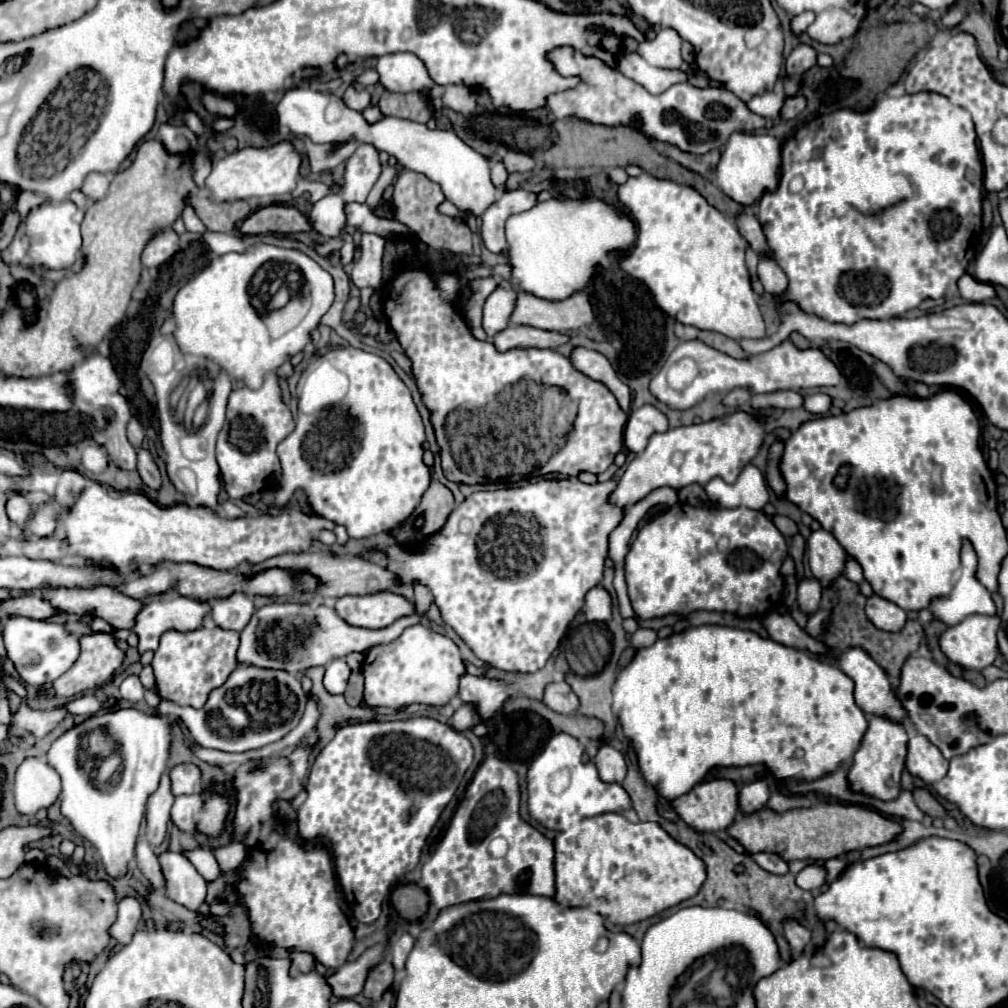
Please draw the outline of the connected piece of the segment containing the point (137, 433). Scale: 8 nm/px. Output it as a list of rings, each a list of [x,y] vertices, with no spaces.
[[[131,420],[129,422],[129,426],[127,426],[127,438],[129,438],[129,442],[131,442],[131,446],[135,448],[135,450],[139,450],[141,446],[143,446],[143,440],[145,440],[145,432],[143,432],[143,426],[139,424],[139,420]]]

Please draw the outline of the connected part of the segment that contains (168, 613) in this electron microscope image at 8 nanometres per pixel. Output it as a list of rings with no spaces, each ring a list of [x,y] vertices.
[[[169,594],[163,600],[147,602],[135,616],[135,624],[131,628],[131,632],[139,636],[139,654],[145,650],[157,650],[159,638],[169,630],[187,632],[201,628],[201,622],[207,614],[209,604],[175,594]]]

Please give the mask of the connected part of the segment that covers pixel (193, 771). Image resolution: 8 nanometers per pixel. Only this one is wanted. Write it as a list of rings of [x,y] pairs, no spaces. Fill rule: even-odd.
[[[179,764],[171,768],[171,790],[175,796],[195,794],[201,786],[201,770],[195,764]]]

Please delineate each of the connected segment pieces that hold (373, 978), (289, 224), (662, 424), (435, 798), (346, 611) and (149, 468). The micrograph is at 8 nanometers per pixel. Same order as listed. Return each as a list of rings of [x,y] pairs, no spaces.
[[[383,960],[371,968],[363,986],[363,996],[373,1002],[379,1002],[379,998],[383,996],[383,992],[389,988],[391,982],[393,982],[393,966],[387,960]]]
[[[269,204],[253,214],[249,214],[241,226],[241,234],[257,236],[257,234],[295,234],[309,232],[311,224],[305,214],[301,214],[295,206],[285,204]]]
[[[641,406],[629,414],[625,426],[625,446],[631,452],[643,452],[647,448],[647,440],[653,432],[669,430],[669,422],[661,410],[655,406]]]
[[[431,718],[347,724],[317,754],[305,784],[307,800],[299,808],[299,834],[309,844],[325,842],[329,846],[337,878],[359,922],[375,922],[391,886],[419,864],[431,828],[453,798],[471,762],[473,746],[465,734]]]
[[[379,592],[369,596],[343,596],[335,604],[337,614],[351,626],[385,628],[397,618],[415,614],[415,602],[393,592]]]
[[[139,450],[139,458],[137,458],[137,470],[139,470],[139,476],[141,480],[153,488],[153,490],[159,490],[161,488],[161,472],[159,472],[159,466],[157,462],[151,458],[151,454],[147,450]]]

